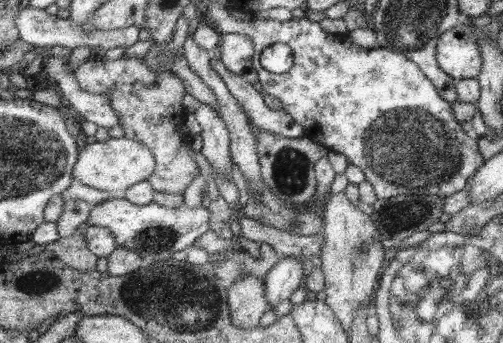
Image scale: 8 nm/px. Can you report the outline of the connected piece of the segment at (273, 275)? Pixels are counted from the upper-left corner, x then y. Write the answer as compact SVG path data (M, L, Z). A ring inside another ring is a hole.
M285 257L274 264L266 277L267 301L275 309L277 304L288 300L303 285L305 277L303 258Z

